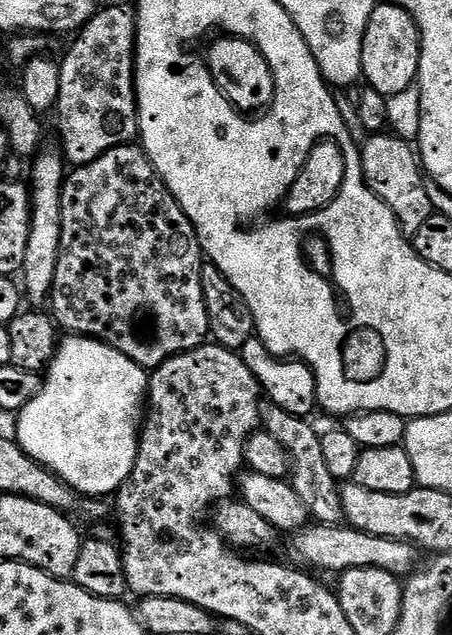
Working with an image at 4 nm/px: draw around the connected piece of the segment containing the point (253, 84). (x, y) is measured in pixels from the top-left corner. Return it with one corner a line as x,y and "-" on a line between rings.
214,24
214,40
178,40
178,48
182,48
182,56
190,56
190,60
198,60
202,68
206,68
206,76
210,76
210,84
218,96
224,97
237,112
252,114
253,119
266,120
270,112
274,112
274,104
278,104
278,72
274,72
274,64
270,64
270,56
262,52
262,44
254,44
254,40
246,40
246,36
238,36
238,32
230,32
230,28
222,28
222,24

